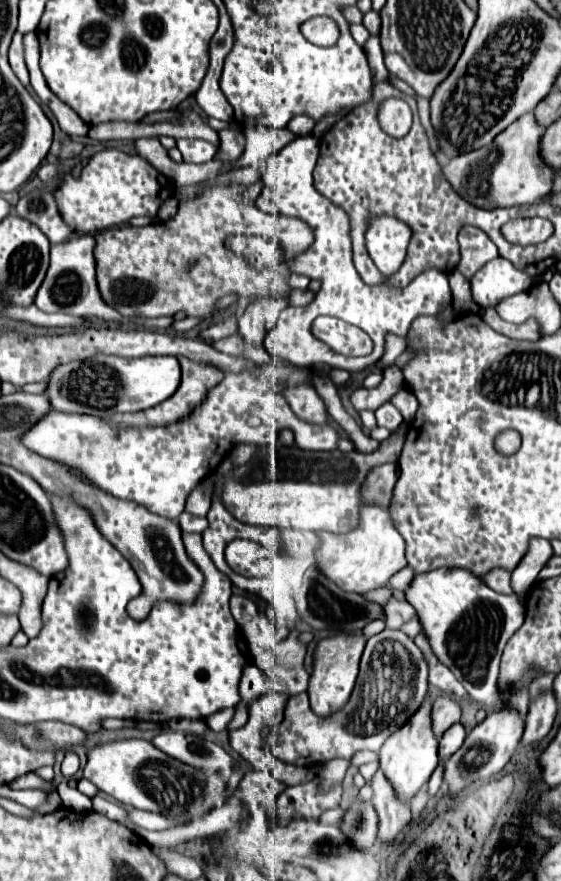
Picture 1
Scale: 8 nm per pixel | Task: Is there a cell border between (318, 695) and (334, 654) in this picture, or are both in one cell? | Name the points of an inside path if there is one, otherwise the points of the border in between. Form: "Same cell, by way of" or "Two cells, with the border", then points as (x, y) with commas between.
Same cell, by way of (315, 687)

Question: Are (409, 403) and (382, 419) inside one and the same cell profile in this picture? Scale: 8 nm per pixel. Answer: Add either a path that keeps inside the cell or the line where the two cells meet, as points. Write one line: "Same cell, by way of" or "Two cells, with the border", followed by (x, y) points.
Two cells, with the border (392, 401), (394, 402), (394, 405), (401, 411), (402, 419), (404, 422)

